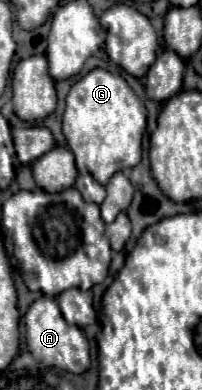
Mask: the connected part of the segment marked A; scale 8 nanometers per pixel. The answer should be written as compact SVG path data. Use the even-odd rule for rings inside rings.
M42 296L36 302L32 302L24 316L24 324L26 324L26 346L38 362L42 362L44 366L72 372L72 374L82 374L88 370L90 366L88 340L78 326L70 326L62 318L60 308L54 298Z

